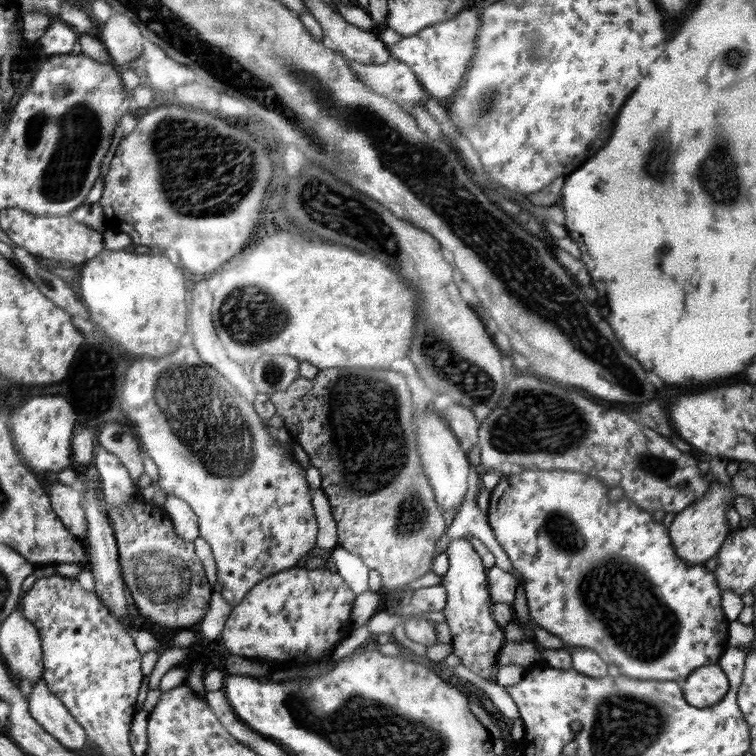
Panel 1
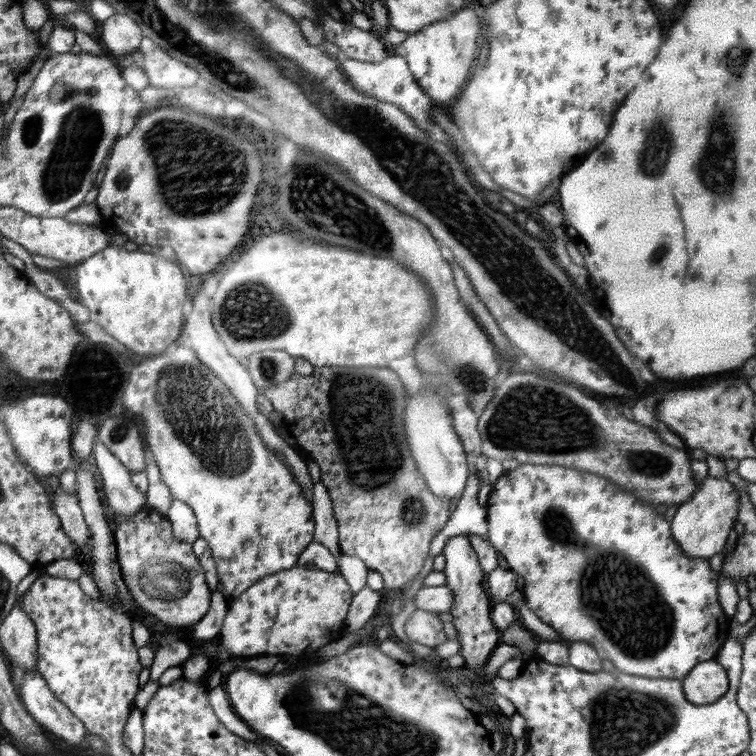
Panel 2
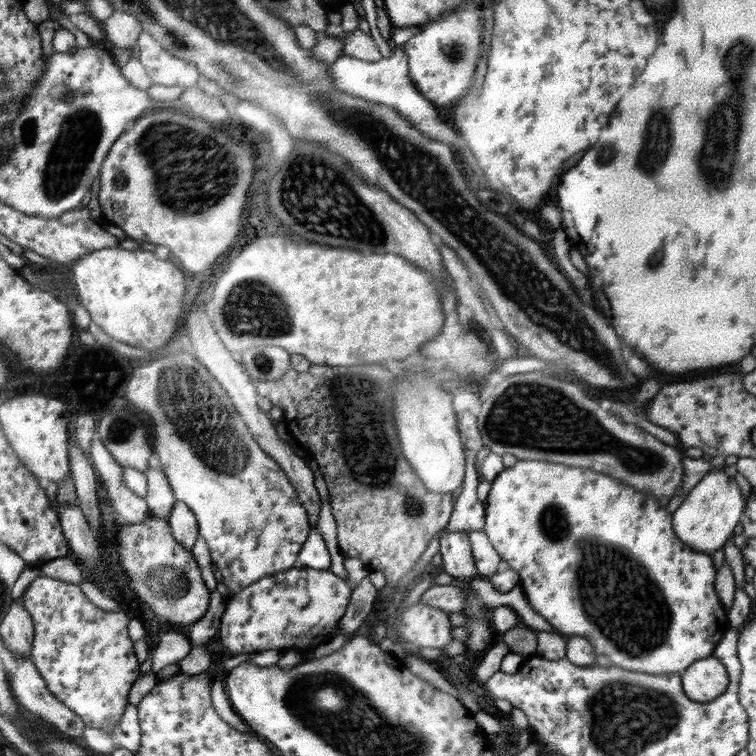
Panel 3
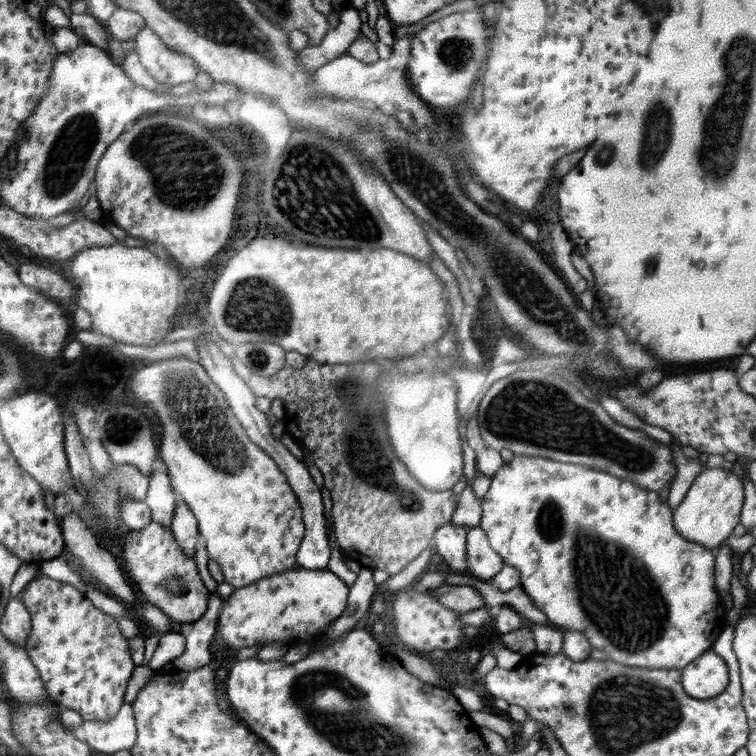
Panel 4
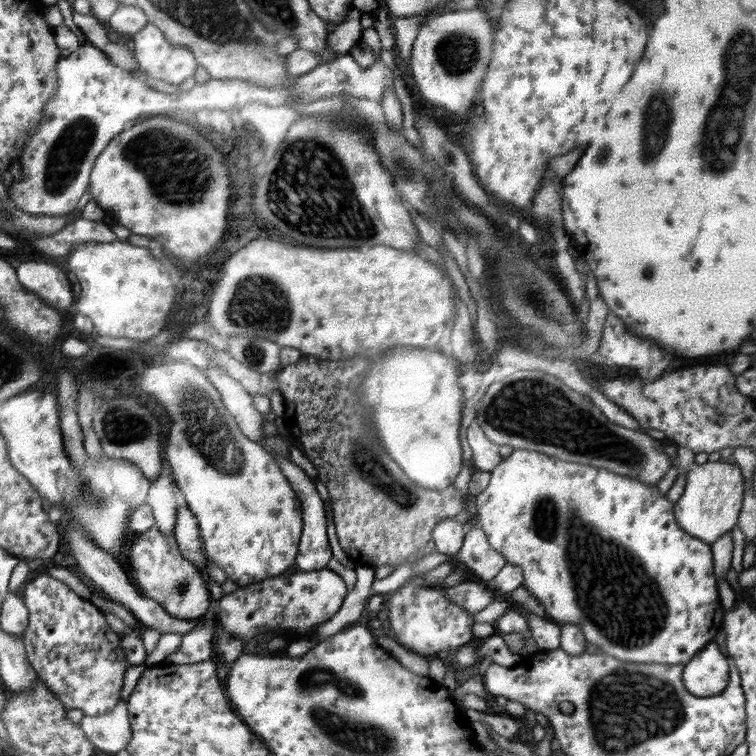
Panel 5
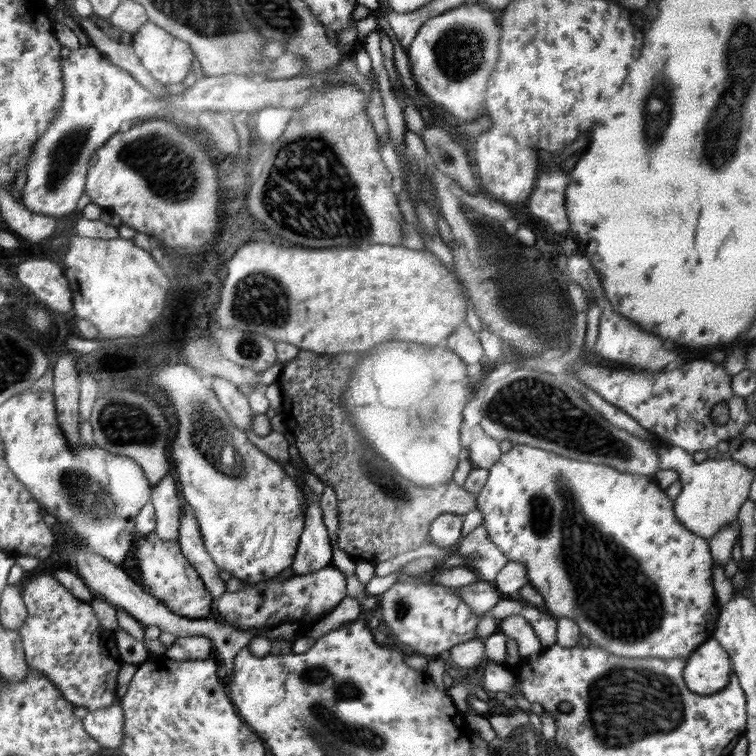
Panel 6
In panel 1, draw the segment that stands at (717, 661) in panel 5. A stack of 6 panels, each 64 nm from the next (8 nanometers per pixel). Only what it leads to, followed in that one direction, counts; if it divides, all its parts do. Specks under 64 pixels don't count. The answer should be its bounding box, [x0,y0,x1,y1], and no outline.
[678,663,729,708]

